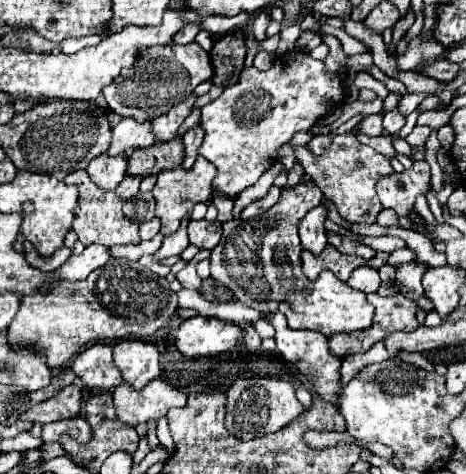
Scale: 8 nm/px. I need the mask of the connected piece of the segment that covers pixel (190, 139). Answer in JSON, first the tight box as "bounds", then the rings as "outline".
{"bounds":[182,125,204,169],"outline":[[[198,125],[192,127],[192,129],[182,137],[182,141],[184,141],[184,153],[186,153],[184,163],[182,163],[184,169],[192,169],[194,161],[196,161],[196,157],[198,157],[198,147],[202,145],[202,137],[204,137],[204,131],[202,131]]]}

